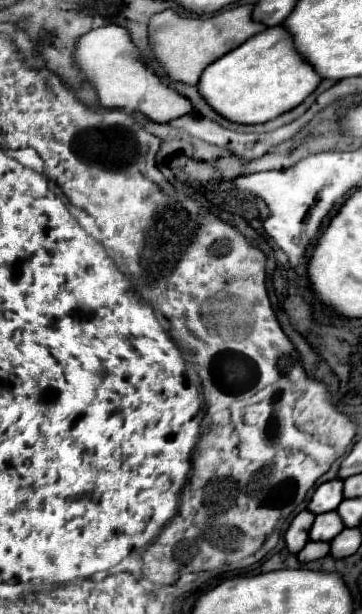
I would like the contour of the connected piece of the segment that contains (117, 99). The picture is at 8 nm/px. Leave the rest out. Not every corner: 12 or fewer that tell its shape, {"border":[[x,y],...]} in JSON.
{"border":[[121,26],[75,42],[103,108],[169,122],[191,102],[159,82]]}

